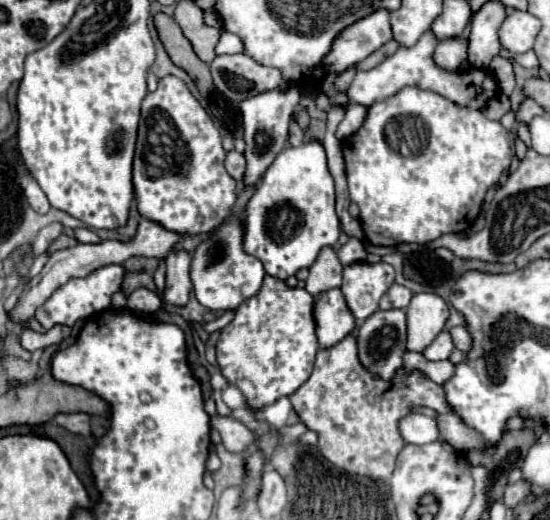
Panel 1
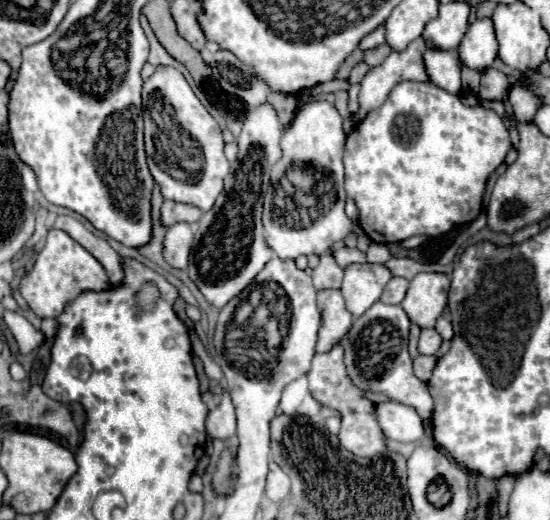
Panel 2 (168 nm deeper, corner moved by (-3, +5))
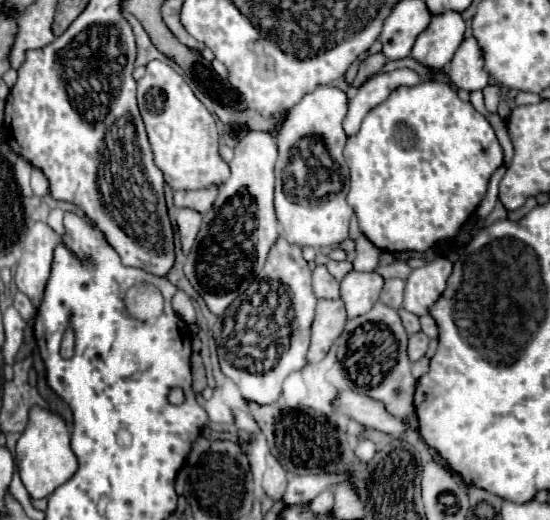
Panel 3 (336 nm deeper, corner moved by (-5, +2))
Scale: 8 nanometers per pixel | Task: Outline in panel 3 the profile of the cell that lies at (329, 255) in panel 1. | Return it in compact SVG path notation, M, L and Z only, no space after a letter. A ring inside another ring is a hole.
M316 266L312 280L316 298L340 298L340 282L328 272L326 266Z

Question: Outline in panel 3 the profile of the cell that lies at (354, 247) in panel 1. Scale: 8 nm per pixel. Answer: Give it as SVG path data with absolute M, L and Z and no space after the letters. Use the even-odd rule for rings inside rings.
M328 260L328 270L336 280L342 280L350 270L352 270L352 262L344 260L344 262L336 262L336 260Z

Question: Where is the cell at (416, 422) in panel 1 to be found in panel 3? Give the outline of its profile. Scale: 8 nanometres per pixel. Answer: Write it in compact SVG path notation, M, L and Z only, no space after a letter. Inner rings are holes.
M354 390L340 392L334 410L344 414L346 418L352 418L352 420L364 424L366 428L384 432L394 438L402 438L406 434L406 430L410 428L406 420L392 416L382 402L378 402L370 396L364 396L364 394L354 394Z

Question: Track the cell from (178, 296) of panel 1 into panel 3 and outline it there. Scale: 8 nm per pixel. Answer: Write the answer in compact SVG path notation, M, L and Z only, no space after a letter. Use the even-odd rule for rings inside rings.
M180 210L178 212L178 232L180 232L180 242L182 242L182 252L184 256L190 252L192 244L194 244L194 238L200 230L200 222L202 222L202 216L194 210Z

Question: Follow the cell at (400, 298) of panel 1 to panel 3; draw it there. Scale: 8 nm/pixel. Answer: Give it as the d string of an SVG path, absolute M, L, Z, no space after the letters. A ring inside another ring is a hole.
M400 278L386 280L380 300L382 300L386 306L398 310L398 308L402 306L402 296L404 296L404 280L400 280Z

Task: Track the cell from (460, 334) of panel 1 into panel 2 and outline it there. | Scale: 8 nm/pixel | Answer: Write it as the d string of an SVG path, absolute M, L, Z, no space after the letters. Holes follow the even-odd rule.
M440 317L438 321L436 321L436 327L434 327L438 333L440 333L440 337L442 339L446 339L446 341L450 341L452 339L452 323L446 319L446 317Z

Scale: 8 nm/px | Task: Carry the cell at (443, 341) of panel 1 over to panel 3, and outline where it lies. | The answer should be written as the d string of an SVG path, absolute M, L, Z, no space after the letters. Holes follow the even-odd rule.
M424 332L412 334L410 340L408 340L408 358L410 358L410 362L416 362L416 360L424 358L424 354L428 350L428 344L430 344L430 338Z

